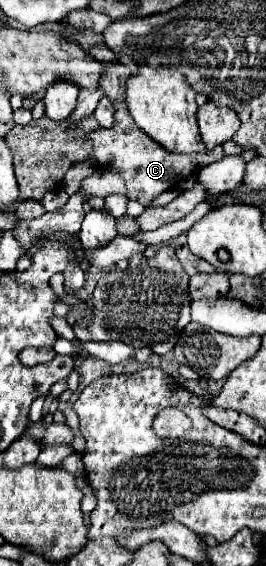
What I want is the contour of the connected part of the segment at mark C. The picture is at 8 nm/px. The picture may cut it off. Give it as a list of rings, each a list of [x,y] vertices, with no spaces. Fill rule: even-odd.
[[[102,64],[102,66],[106,68],[106,74],[100,80],[100,88],[112,100],[116,112],[114,112],[114,124],[110,128],[96,128],[94,132],[88,134],[88,138],[92,140],[92,156],[90,158],[94,162],[98,162],[102,168],[124,178],[126,196],[130,200],[136,200],[142,206],[150,206],[156,196],[174,188],[180,180],[192,176],[198,170],[198,166],[192,160],[192,156],[184,156],[184,154],[176,154],[176,152],[168,152],[168,150],[160,148],[150,136],[146,136],[134,124],[134,120],[126,108],[126,80],[130,78],[130,74],[134,70],[124,64]]]

